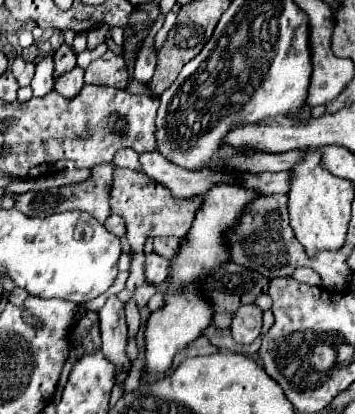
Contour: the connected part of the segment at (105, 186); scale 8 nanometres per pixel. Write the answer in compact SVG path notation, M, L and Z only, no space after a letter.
M98 164L98 172L92 172L92 176L84 182L78 184L68 184L68 186L60 186L60 188L50 188L46 192L26 192L26 194L16 194L16 210L20 210L22 214L30 216L30 218L46 218L58 212L66 212L66 210L82 210L88 212L90 216L94 216L98 222L106 222L106 218L110 216L110 186L112 186L112 172L114 166L108 164Z

